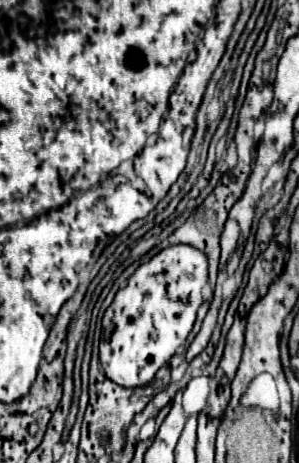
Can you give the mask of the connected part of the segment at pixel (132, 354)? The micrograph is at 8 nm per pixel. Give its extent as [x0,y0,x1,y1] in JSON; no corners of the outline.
[100,245,208,387]

